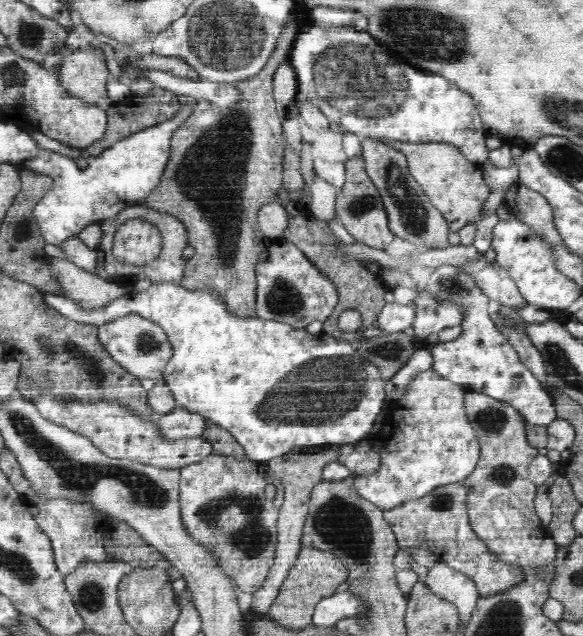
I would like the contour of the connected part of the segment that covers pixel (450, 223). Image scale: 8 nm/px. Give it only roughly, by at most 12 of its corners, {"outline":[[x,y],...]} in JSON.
{"outline":[[361,139],[395,236],[447,248],[491,194],[449,143]]}

